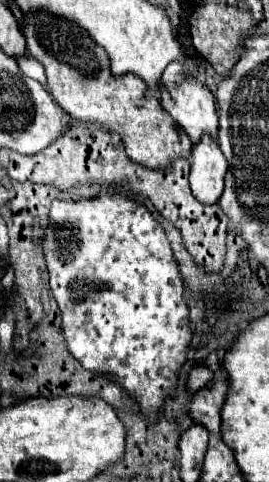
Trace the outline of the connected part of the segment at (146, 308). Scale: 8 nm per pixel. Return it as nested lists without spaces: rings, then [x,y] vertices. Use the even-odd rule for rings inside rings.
[[[101,193],[97,199],[81,199],[81,201],[55,201],[51,205],[51,211],[49,211],[49,219],[51,219],[51,225],[49,229],[45,231],[45,243],[43,243],[43,249],[45,249],[45,259],[47,259],[47,269],[49,269],[49,285],[51,285],[51,291],[53,291],[53,297],[59,305],[59,311],[61,311],[61,335],[67,343],[67,349],[69,353],[89,371],[95,371],[95,373],[105,373],[109,375],[115,383],[119,383],[125,391],[129,391],[137,403],[141,405],[141,411],[149,417],[157,417],[163,401],[167,395],[173,395],[175,393],[175,381],[177,381],[177,373],[187,357],[187,347],[189,347],[189,341],[191,341],[191,331],[189,331],[189,307],[185,303],[185,287],[183,287],[183,281],[181,281],[181,275],[179,275],[179,267],[177,267],[177,261],[173,257],[173,251],[171,251],[171,245],[169,245],[169,239],[165,235],[165,231],[161,229],[161,225],[151,217],[151,213],[137,201],[129,199],[129,197],[123,197],[123,195],[109,195],[109,193]]]

